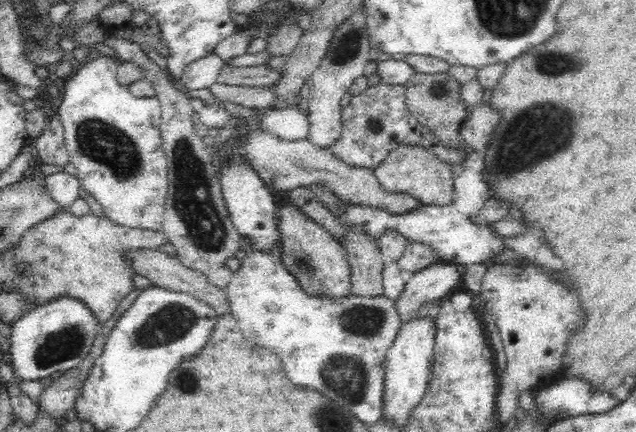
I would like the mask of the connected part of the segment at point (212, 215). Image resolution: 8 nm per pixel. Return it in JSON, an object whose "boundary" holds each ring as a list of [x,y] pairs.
{"boundary":[[[114,35],[105,37],[103,43],[116,50],[119,61],[133,62],[141,67],[144,77],[155,86],[155,93],[162,107],[160,132],[162,135],[162,148],[168,161],[168,194],[162,216],[161,230],[168,237],[169,242],[175,246],[176,253],[181,258],[183,265],[186,265],[188,269],[195,269],[203,273],[211,284],[221,288],[225,287],[233,276],[233,271],[226,267],[225,261],[231,259],[237,251],[241,250],[241,246],[239,246],[240,234],[229,218],[227,205],[225,204],[222,187],[219,182],[220,179],[216,175],[219,173],[219,169],[213,166],[211,150],[205,146],[202,138],[197,135],[193,128],[195,121],[192,120],[194,111],[191,98],[187,96],[186,92],[178,90],[173,86],[169,78],[167,78],[167,74],[147,56],[147,52],[141,45],[126,39],[119,39]]]}

